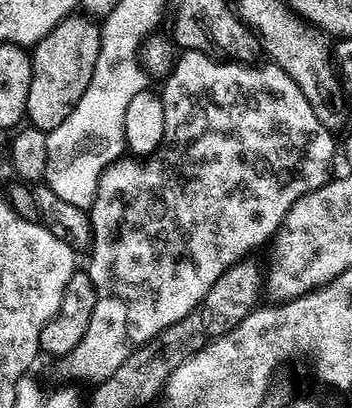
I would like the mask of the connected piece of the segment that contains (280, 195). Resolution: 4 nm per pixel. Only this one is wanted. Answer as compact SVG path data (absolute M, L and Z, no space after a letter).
M184 51L182 55L176 59L175 67L171 69L171 73L165 77L162 81L163 92L161 91L161 99L163 102L163 109L165 110L165 134L163 135L163 142L151 153L150 156L143 158L120 158L111 163L111 165L103 171L101 178L99 179L99 185L97 186L97 194L95 195L95 201L93 206L89 210L91 218L91 233L93 235L93 243L89 249L89 255L91 255L90 267L93 269L93 279L95 282L95 293L97 294L97 306L93 306L93 318L89 318L89 330L85 330L85 338L81 338L81 342L77 342L77 346L73 346L73 350L69 350L64 356L58 357L57 363L59 364L55 368L55 372L60 376L60 381L63 382L75 382L71 380L80 380L83 384L88 386L94 386L99 384L105 378L109 378L109 374L113 374L113 370L117 370L117 366L121 366L121 362L125 362L129 358L129 354L133 354L135 348L140 348L145 342L149 342L149 338L153 338L157 334L161 334L161 330L165 330L169 326L173 326L173 322L177 322L181 318L185 318L185 314L189 314L196 306L198 306L205 294L209 294L209 290L213 286L213 282L217 282L217 278L221 278L221 274L225 270L229 270L229 266L238 264L241 260L246 260L252 255L251 251L254 248L259 248L268 243L271 237L274 236L276 230L281 226L281 222L285 218L285 214L289 214L289 210L293 206L293 202L297 202L297 198L301 198L305 194L309 194L313 190L317 190L320 186L327 183L332 179L333 171L331 172L331 163L335 160L335 140L333 132L326 129L325 126L317 120L315 114L313 114L313 107L309 104L309 99L305 98L305 94L302 93L301 87L297 86L297 82L293 80L285 72L272 62L265 63L264 68L255 68L259 66L248 66L243 62L224 62L222 59L216 58L214 55L207 55L206 52L188 52Z

